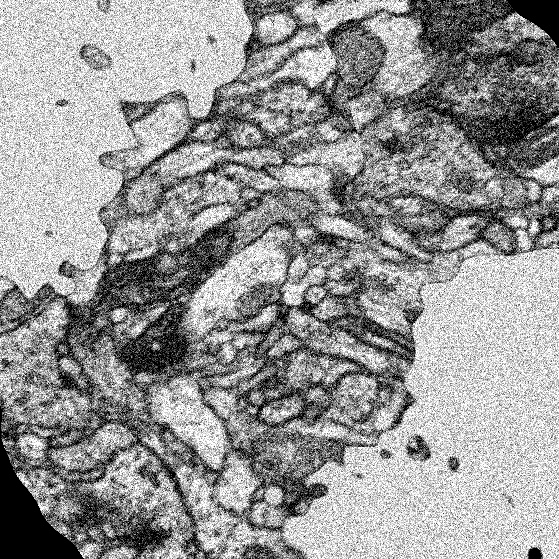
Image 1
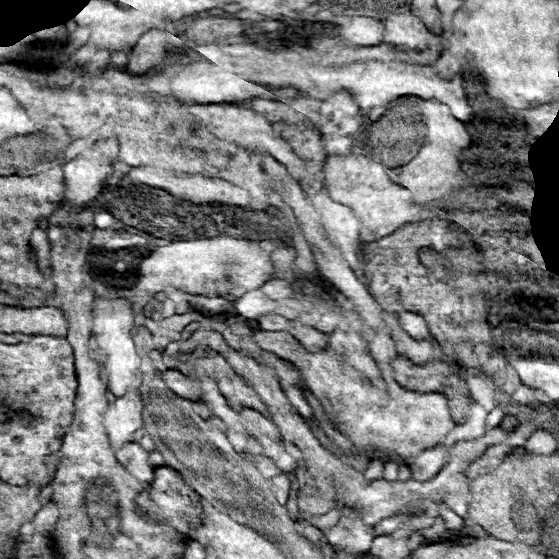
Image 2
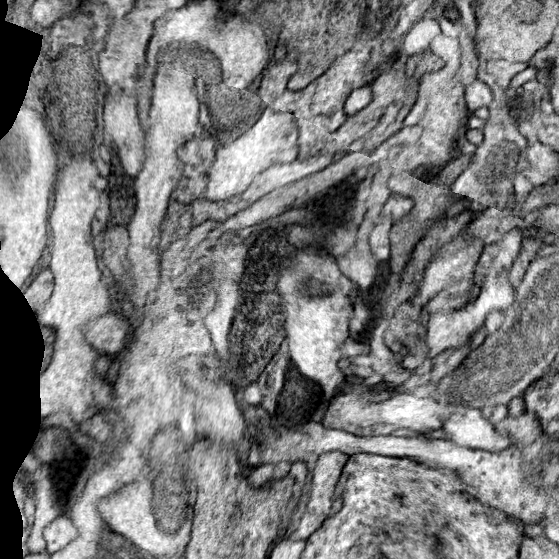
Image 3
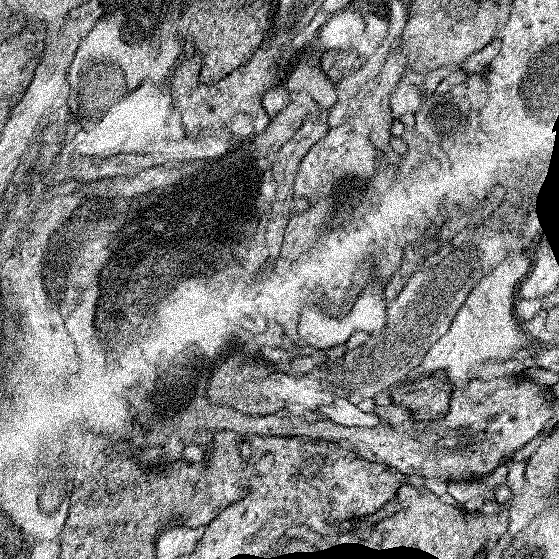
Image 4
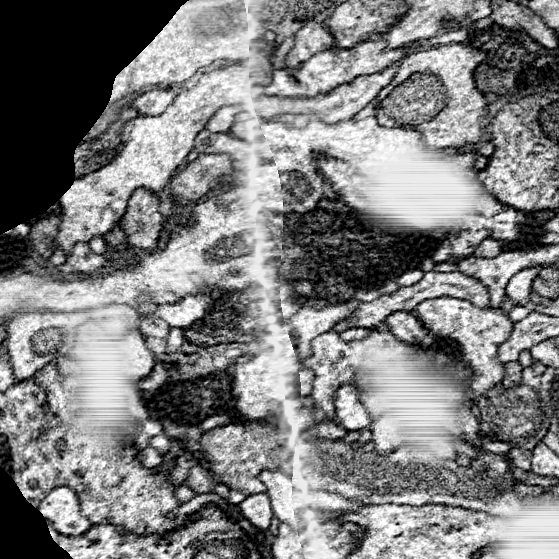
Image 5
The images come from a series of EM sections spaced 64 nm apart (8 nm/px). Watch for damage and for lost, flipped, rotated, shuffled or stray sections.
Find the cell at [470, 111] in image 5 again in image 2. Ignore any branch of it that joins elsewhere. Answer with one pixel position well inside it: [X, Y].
[434, 171]

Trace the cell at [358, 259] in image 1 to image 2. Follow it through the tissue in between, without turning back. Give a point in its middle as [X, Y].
[352, 349]

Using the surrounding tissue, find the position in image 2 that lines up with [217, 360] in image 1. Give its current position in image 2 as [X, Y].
[156, 308]

